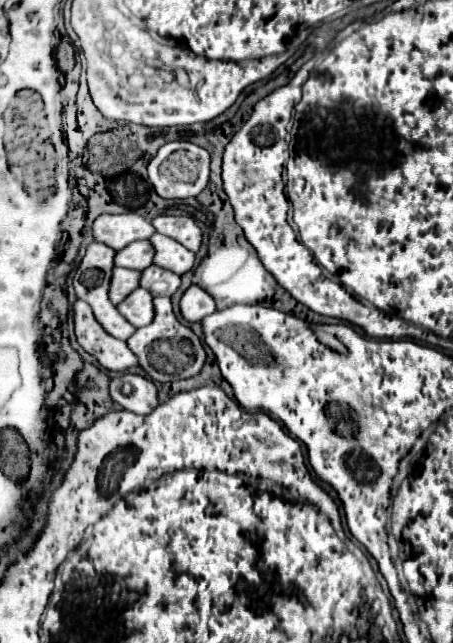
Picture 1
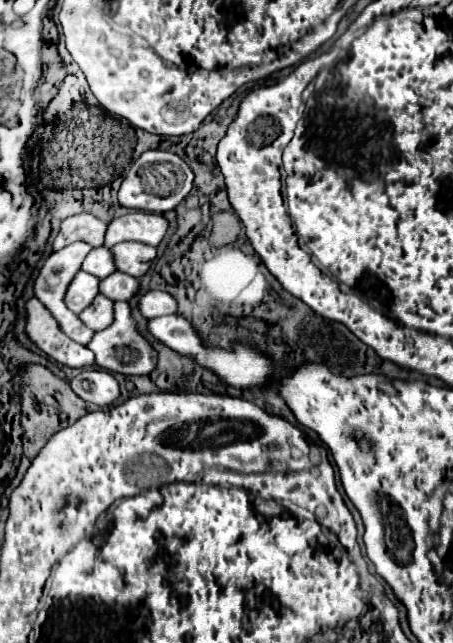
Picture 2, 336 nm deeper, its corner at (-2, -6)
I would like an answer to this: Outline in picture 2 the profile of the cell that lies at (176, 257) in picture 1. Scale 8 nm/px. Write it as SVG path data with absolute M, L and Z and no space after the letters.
M123 242L123 244L115 244L111 248L113 256L115 256L115 264L119 272L131 274L131 276L145 276L153 262L157 260L157 248L147 246L147 244L139 244L139 242Z

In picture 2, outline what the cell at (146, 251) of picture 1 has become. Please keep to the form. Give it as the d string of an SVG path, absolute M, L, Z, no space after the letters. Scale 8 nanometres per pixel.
M105 246L93 248L87 254L87 260L83 262L83 270L89 272L89 274L93 274L93 276L99 276L99 278L107 278L109 274L117 272L113 256L111 256L111 250L105 248Z

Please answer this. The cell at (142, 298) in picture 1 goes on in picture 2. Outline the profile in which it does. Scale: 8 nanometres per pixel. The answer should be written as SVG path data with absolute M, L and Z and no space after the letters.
M99 294L95 302L79 314L79 318L95 332L107 328L113 320L113 300L107 300L103 294Z

